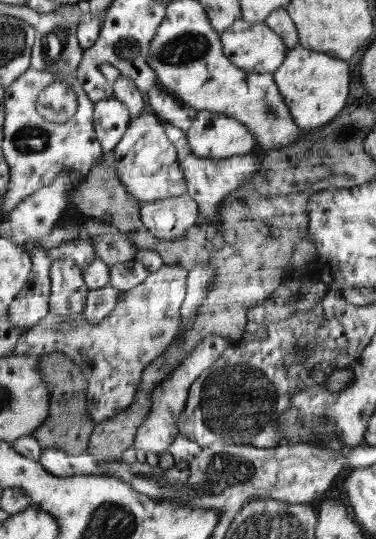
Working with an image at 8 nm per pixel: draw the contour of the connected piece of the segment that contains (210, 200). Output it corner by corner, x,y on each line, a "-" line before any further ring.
170,122
167,123
167,136
172,139
172,144
175,146
184,172
184,179
187,183
188,194
197,203
199,215
203,215
211,225
224,224
223,220
225,218
219,211
219,205
232,192
236,192
247,181
253,179
255,173
258,173
258,170
261,169
261,157
248,153
243,156
232,156
216,160
212,158
202,159
202,157
198,157
191,152
186,133

